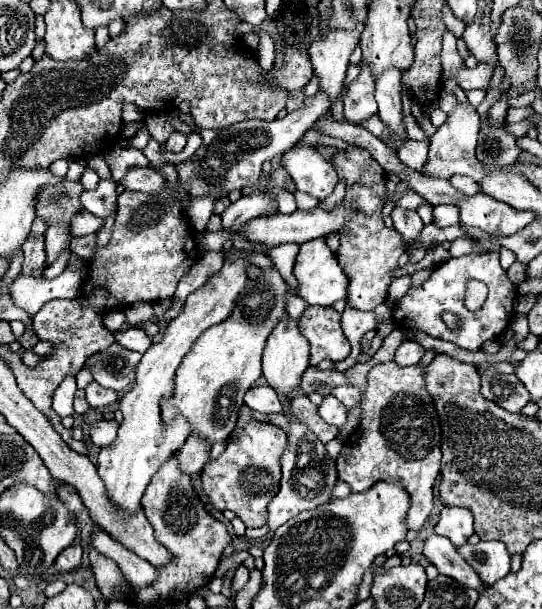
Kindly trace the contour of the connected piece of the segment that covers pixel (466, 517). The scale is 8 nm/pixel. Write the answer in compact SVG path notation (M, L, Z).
M446 506L440 514L440 520L434 528L436 534L446 536L454 546L462 546L474 534L472 530L472 512L468 508Z

